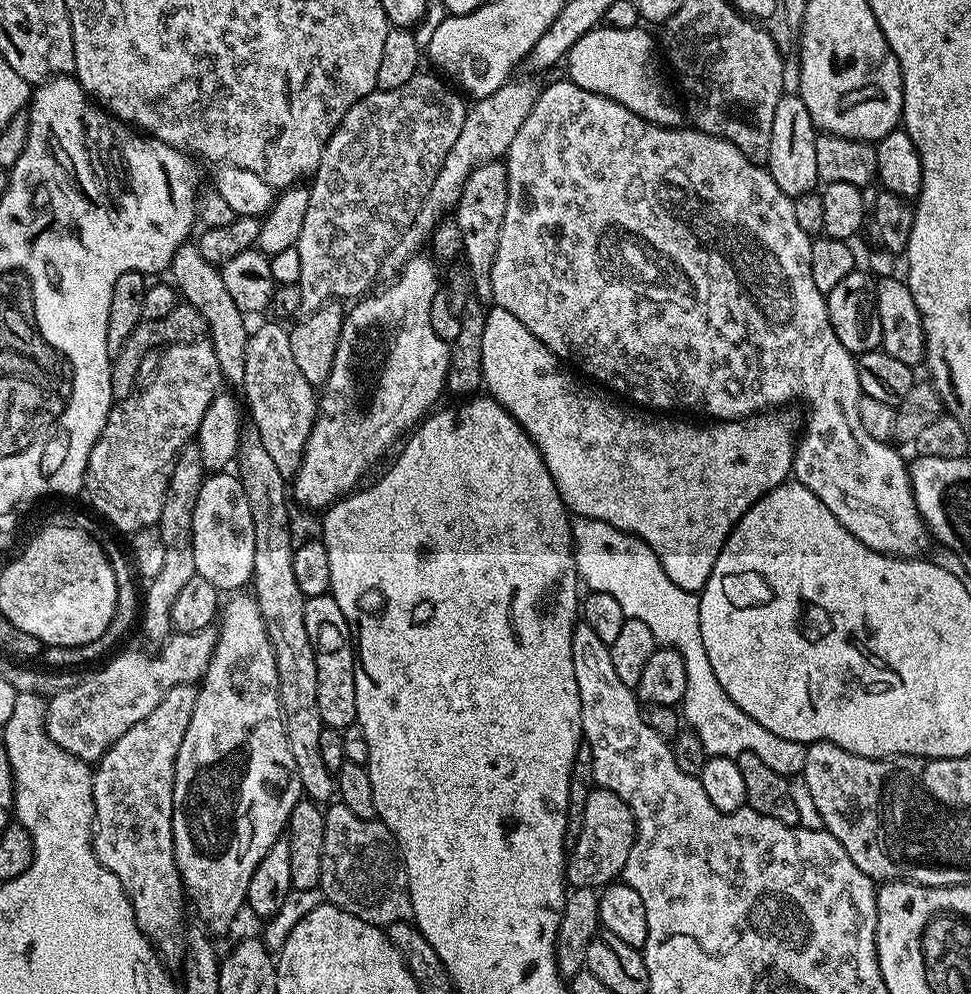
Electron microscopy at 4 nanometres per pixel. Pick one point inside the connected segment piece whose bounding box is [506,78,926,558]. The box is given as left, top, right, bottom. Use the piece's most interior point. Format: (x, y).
(682, 279)

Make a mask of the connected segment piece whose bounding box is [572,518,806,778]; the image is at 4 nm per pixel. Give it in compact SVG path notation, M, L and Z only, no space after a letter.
M576 518L572 520L572 546L576 549L576 575L582 581L585 589L602 594L610 594L615 598L618 606L622 606L625 617L629 620L646 622L650 631L654 633L657 645L673 648L682 654L682 662L686 662L686 694L682 701L682 716L687 727L702 738L702 746L708 751L709 756L738 757L743 752L753 752L770 766L770 770L778 770L778 774L793 777L803 773L806 766L806 747L797 740L790 738L778 738L778 734L770 734L766 726L762 726L750 714L746 714L722 690L718 683L718 677L714 675L714 666L710 666L710 658L706 658L706 646L702 646L702 626L700 625L700 597L695 592L682 590L666 574L662 562L650 550L650 546L637 536L631 536L629 532L618 530L601 520L586 520Z

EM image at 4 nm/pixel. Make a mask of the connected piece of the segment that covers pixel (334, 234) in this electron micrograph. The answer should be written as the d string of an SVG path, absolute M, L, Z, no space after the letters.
M418 72L414 78L410 78L403 86L394 87L392 90L376 89L361 98L346 112L342 122L328 139L327 146L323 148L319 165L310 180L309 209L306 211L306 218L303 219L301 236L297 238L295 245L298 250L298 258L302 258L302 274L299 282L302 290L301 313L313 312L322 307L323 304L335 301L337 298L344 298L340 296L363 297L373 287L371 284L378 280L380 267L386 258L386 254L394 247L398 237L408 229L410 222L414 222L426 194L430 194L430 186L434 186L434 178L438 178L438 171L442 168L450 147L460 135L468 109L467 103L464 104L463 100L448 88L450 86L441 77L438 78L430 74L424 74L424 72Z

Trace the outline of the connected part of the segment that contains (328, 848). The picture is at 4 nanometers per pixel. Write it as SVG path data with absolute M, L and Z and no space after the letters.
M332 802L324 808L324 833L322 834L322 878L320 891L325 901L358 918L362 922L370 922L377 926L387 926L394 922L412 920L412 903L408 889L408 875L404 869L404 861L391 830L379 819L367 820L358 818L346 806L339 802Z

